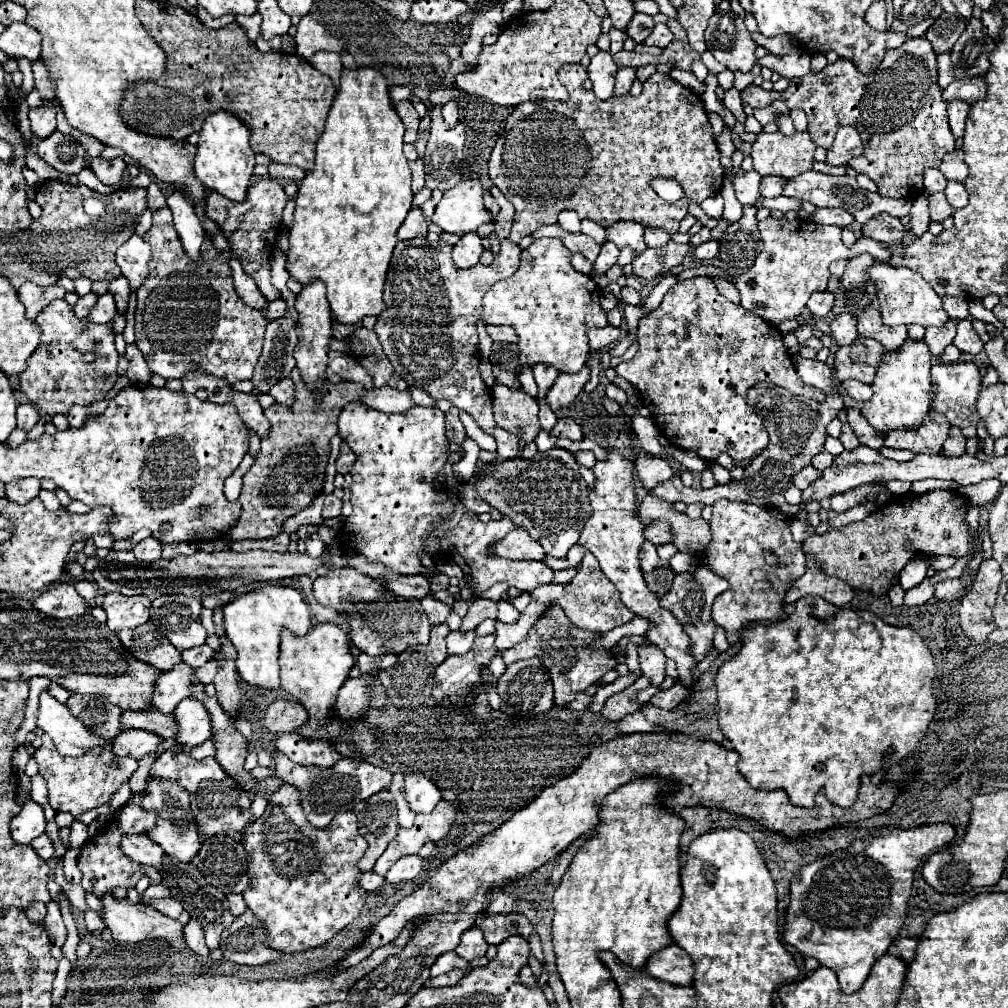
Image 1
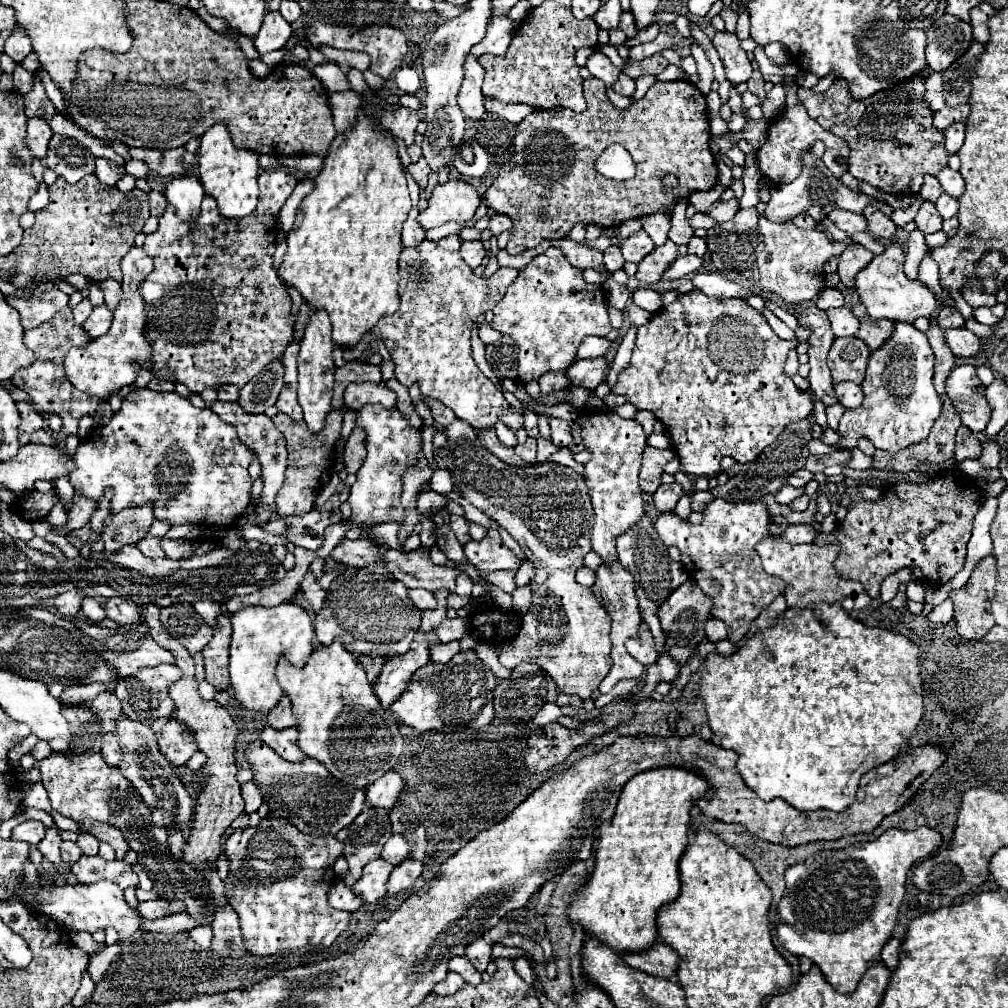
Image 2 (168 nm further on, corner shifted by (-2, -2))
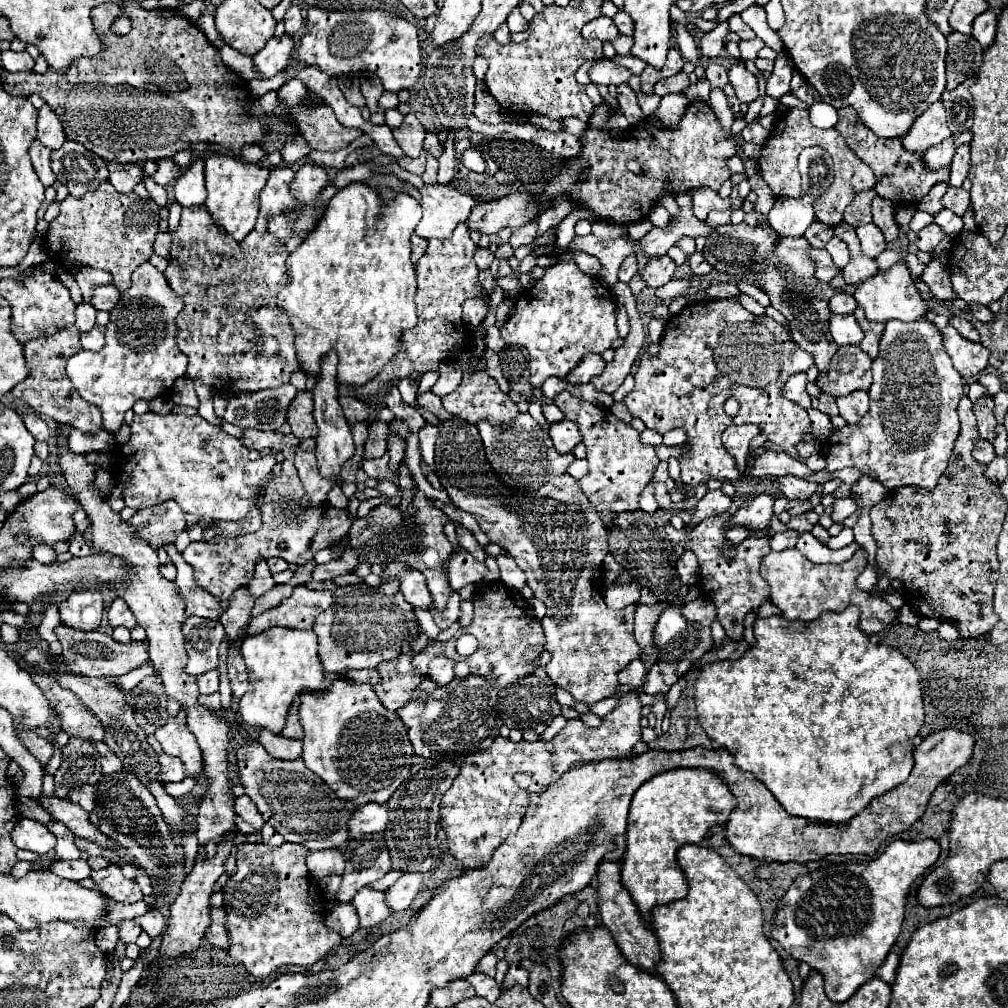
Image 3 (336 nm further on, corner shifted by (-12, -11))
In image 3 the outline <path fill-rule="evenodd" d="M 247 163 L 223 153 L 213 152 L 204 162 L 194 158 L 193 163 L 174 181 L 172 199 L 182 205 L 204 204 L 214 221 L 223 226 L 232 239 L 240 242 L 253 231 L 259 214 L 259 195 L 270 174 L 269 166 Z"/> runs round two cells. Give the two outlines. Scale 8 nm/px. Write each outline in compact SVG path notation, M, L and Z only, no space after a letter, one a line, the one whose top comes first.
M213 152L204 162L207 207L214 221L223 226L232 239L240 242L253 231L259 214L259 195L265 187L270 174L269 166L247 163L241 158L235 159L223 153Z
M194 158L193 163L174 181L172 199L182 205L205 204L207 197L204 161Z

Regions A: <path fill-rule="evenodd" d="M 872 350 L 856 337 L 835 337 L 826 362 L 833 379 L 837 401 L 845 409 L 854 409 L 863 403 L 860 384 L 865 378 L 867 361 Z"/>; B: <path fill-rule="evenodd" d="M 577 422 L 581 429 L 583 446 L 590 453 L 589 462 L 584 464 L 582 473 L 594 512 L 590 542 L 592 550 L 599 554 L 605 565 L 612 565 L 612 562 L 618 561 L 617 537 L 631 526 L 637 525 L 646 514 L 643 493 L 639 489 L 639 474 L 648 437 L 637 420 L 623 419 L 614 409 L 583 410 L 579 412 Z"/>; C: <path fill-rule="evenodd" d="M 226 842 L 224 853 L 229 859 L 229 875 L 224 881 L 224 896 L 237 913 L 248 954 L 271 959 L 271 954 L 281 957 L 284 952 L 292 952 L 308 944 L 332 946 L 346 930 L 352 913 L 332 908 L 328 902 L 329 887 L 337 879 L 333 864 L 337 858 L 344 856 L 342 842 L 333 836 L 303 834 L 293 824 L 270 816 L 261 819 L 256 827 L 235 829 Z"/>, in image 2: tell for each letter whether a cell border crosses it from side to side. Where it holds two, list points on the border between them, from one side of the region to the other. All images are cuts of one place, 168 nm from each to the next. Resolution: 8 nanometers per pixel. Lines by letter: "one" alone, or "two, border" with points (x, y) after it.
A: two, border (833, 383), (849, 380), (859, 385)
B: one
C: one

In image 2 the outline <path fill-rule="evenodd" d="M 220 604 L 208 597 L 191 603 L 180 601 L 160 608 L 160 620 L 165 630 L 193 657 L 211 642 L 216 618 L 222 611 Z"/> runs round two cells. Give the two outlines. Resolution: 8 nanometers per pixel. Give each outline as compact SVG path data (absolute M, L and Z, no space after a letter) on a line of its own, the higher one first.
M207 597L195 600L190 604L192 604L193 608L195 608L195 611L198 612L201 618L208 623L208 626L216 628L216 618L218 613L221 613L222 611L221 603Z
M180 601L180 603L160 608L160 611L160 620L165 630L181 642L191 657L202 652L211 642L214 628L208 626L189 602Z

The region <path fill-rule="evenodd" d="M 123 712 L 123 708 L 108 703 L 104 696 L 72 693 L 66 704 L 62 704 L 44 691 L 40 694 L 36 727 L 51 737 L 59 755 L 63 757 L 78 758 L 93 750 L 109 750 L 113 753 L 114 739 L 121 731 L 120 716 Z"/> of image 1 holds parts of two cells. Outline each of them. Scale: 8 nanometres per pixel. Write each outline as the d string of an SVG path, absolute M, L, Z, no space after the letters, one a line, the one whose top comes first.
M46 691L40 694L36 727L51 737L59 755L63 757L78 758L93 750L109 750L112 753L114 750L115 738L105 738L86 728L66 704L58 702Z
M72 693L66 705L71 713L83 721L86 728L105 738L116 738L121 731L120 716L124 710L117 704L108 703L104 696Z

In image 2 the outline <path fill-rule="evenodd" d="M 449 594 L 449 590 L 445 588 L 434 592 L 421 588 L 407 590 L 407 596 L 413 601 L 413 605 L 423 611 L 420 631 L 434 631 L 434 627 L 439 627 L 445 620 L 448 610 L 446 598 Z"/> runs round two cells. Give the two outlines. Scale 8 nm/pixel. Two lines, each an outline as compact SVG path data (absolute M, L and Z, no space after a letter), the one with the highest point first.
M408 589L407 596L409 596L410 601L413 601L413 605L417 606L418 610L432 610L437 604L435 596L427 589Z
M445 588L437 589L432 594L435 596L437 604L432 610L423 611L420 631L434 631L434 627L439 627L441 622L446 618L446 612L448 610L446 598L449 597L449 590Z

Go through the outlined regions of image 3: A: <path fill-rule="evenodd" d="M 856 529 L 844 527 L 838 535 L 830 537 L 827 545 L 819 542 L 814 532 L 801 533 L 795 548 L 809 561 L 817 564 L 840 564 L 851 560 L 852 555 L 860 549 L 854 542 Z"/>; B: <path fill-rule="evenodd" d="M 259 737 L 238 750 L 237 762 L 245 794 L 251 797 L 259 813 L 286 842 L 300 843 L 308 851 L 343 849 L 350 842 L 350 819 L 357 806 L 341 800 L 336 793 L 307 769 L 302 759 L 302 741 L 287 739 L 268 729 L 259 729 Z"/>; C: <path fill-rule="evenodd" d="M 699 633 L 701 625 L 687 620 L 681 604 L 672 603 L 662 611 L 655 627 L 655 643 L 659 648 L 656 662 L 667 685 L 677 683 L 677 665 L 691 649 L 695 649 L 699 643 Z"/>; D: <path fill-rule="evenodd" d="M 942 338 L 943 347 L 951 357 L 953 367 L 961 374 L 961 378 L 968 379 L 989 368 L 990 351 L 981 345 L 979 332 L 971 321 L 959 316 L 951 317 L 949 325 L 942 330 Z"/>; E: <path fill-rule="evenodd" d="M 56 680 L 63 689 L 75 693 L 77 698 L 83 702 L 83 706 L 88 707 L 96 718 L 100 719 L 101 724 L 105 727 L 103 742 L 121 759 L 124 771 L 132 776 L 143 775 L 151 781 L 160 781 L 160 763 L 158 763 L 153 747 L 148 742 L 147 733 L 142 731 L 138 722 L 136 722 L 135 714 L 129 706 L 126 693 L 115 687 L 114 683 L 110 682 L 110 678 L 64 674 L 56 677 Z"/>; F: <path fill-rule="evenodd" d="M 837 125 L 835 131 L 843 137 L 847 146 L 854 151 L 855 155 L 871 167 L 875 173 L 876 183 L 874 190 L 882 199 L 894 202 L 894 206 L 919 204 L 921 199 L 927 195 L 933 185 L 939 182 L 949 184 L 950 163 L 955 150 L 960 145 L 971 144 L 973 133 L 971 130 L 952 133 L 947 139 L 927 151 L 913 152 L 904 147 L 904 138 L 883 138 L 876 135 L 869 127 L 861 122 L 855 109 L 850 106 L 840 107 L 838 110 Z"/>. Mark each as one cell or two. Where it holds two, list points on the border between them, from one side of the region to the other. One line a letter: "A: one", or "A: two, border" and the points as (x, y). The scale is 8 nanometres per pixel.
A: two, border (853, 542), (835, 549), (827, 546)
B: two, border (255, 740), (276, 758), (301, 758)
C: one
D: two, border (949, 324), (963, 337), (979, 342)
E: one
F: two, border (923, 153), (924, 162), (932, 169), (939, 169), (943, 166), (949, 168)

